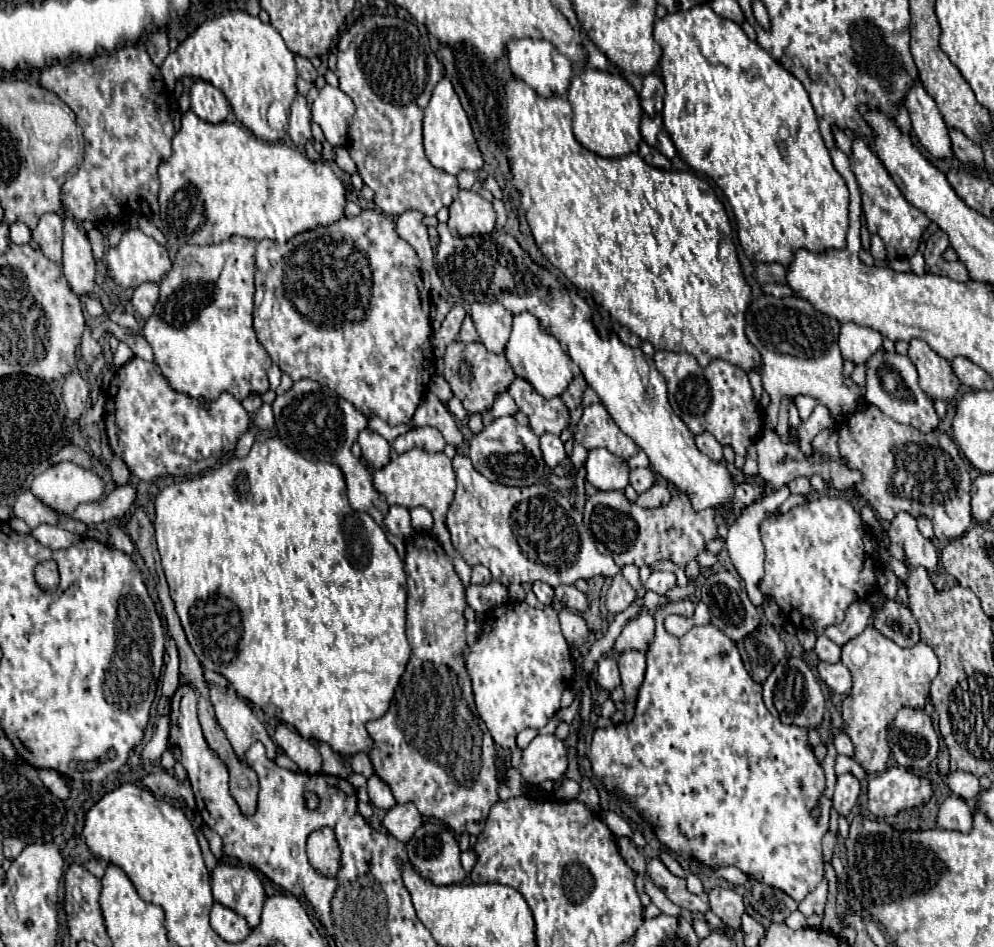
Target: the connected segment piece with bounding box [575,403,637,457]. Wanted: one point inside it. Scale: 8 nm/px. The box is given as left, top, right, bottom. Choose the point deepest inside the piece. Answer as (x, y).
(596, 429)

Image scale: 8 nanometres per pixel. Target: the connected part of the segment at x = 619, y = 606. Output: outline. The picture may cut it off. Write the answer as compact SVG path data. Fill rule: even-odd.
M615 575L613 583L607 591L607 609L609 611L625 611L637 599L637 591L623 579L623 575Z

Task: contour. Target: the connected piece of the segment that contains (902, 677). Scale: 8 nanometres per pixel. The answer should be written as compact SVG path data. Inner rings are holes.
M869 625L861 635L843 645L841 663L853 675L853 689L843 701L845 731L857 747L855 759L859 761L859 765L869 775L875 775L885 771L891 755L887 745L887 725L905 703L909 703L911 707L923 707L929 685L939 671L939 659L925 641L919 641L915 647L903 649L885 639L881 633L873 631L873 627Z

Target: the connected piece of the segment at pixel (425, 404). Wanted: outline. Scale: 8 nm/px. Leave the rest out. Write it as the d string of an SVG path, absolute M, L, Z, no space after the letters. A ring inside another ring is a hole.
M427 393L423 397L423 401L419 403L411 423L415 427L427 427L427 425L429 427L437 427L443 433L445 441L449 445L453 445L455 449L461 449L461 445L463 445L463 433L455 425L453 415L449 413L447 405L441 403L433 393Z

